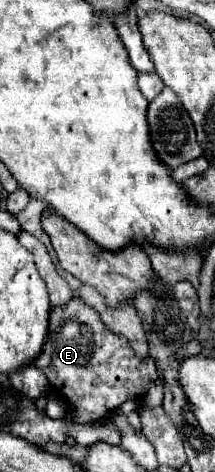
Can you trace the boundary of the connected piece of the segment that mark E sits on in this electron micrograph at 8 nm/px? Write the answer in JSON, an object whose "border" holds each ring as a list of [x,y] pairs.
{"border":[[[75,295],[69,303],[51,307],[49,333],[45,337],[45,349],[41,357],[33,361],[61,397],[75,409],[79,423],[93,423],[103,419],[109,411],[119,408],[129,399],[139,399],[157,379],[157,367],[153,357],[137,357],[123,337],[105,329],[97,311]]]}

